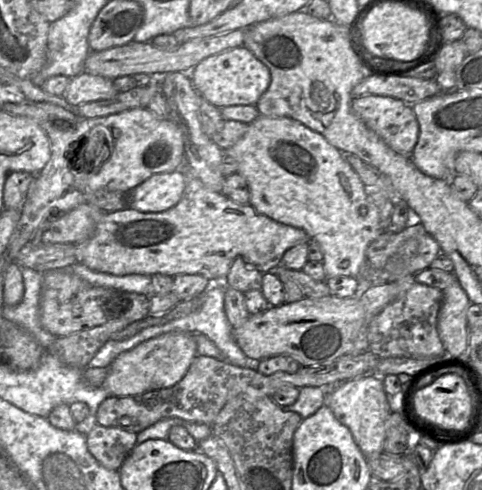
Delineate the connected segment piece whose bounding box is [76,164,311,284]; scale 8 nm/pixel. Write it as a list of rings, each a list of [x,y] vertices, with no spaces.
[[[185,164],[182,165],[180,169],[185,174],[185,189],[181,200],[176,206],[159,213],[145,213],[131,208],[126,208],[121,211],[105,212],[101,221],[97,225],[94,235],[90,239],[76,244],[77,263],[86,266],[92,271],[115,276],[141,274],[151,277],[155,274],[163,274],[175,277],[182,274],[198,274],[206,277],[211,284],[214,284],[224,282],[224,279],[236,259],[242,259],[248,267],[258,270],[261,273],[274,272],[281,265],[282,257],[288,249],[298,244],[310,242],[311,239],[304,230],[276,222],[269,217],[258,213],[250,204],[236,203],[223,193],[217,193],[208,189],[199,178],[192,174]]]

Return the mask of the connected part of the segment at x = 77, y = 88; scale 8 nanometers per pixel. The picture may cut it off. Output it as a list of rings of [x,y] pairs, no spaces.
[[[83,71],[70,79],[62,96],[71,106],[77,107],[87,102],[111,99],[118,93],[111,79]]]

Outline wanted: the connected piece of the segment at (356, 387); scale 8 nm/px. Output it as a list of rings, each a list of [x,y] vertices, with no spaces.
[[[366,374],[364,376],[342,382],[334,388],[326,389],[325,404],[331,409],[337,420],[348,427],[359,449],[367,458],[378,456],[380,453],[384,452],[383,443],[386,436],[386,422],[392,412],[392,399],[397,398],[392,398],[386,394],[382,377],[375,374]]]

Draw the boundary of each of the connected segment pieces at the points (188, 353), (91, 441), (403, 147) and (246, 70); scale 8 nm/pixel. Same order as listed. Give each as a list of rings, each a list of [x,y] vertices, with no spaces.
[[[178,331],[165,333],[120,354],[110,364],[102,387],[109,396],[117,397],[135,396],[172,387],[185,376],[196,356],[197,343],[194,334]]]
[[[99,424],[86,435],[86,439],[94,458],[105,468],[116,471],[137,444],[135,432]]]
[[[366,95],[353,99],[351,107],[392,150],[411,157],[419,137],[412,105],[392,97]]]
[[[244,46],[211,55],[190,71],[196,91],[215,107],[221,109],[234,105],[256,105],[271,82],[269,68]]]

